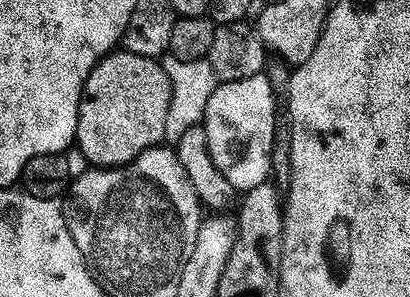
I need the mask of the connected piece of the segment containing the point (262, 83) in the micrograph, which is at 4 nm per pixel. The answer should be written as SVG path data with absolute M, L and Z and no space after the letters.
M262 73L245 76L245 80L219 82L205 106L201 125L209 140L213 162L237 192L257 188L257 184L271 178L271 157L279 119L275 94L277 88L266 73Z

